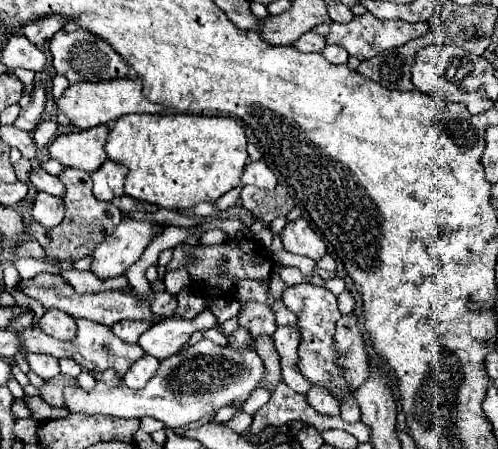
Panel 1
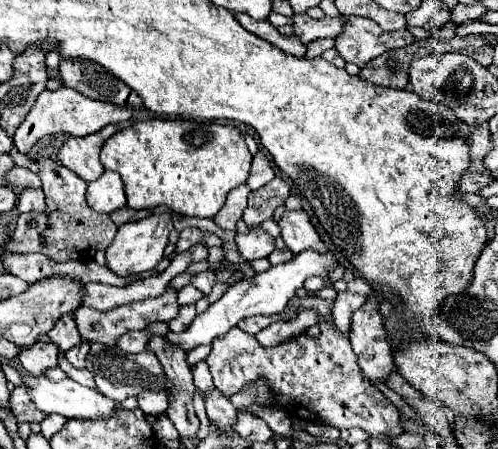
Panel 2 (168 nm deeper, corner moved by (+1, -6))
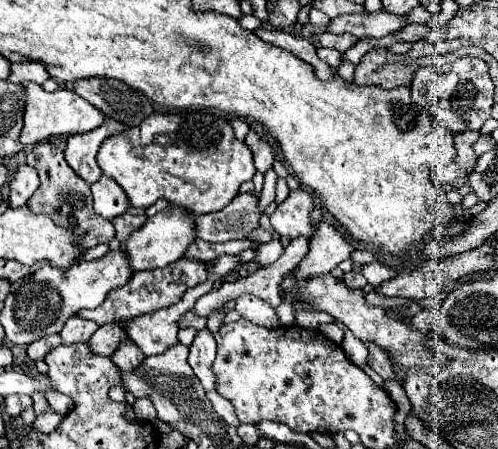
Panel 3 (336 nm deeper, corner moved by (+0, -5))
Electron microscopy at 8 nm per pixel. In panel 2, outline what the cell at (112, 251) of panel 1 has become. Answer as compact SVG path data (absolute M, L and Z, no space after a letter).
M153 214L145 220L137 220L137 222L129 222L119 226L119 232L113 240L113 244L107 248L107 266L119 274L119 276L129 276L129 274L139 274L145 270L155 268L161 258L163 258L163 250L169 244L169 234L173 230L173 222L171 222L171 214Z

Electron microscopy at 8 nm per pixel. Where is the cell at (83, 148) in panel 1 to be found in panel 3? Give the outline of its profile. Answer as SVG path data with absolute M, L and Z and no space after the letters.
M108 119L104 121L102 127L82 133L82 135L72 135L68 137L68 145L66 145L66 163L88 183L94 183L100 179L102 171L96 163L96 153L102 145L102 141L106 137L112 137L116 133L122 133L126 129L126 125L122 125L120 121Z

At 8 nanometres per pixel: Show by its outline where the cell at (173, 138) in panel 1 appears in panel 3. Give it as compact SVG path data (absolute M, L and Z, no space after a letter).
M206 111L152 113L138 127L106 139L98 151L98 165L104 175L112 177L126 191L132 207L150 207L164 197L174 205L186 207L194 215L206 215L224 209L238 195L240 185L250 181L256 173L250 149L234 137L228 119Z

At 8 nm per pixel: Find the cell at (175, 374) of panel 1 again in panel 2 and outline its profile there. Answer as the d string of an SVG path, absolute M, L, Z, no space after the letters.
M21 376L21 382L25 386L25 390L29 392L31 400L35 402L35 406L43 412L43 414L61 414L65 418L97 418L97 416L113 416L117 404L109 398L105 398L103 394L87 388L87 386L81 386L77 382L73 382L71 378L65 378L65 380L59 380L59 382L53 382L45 376L41 378L33 378L33 376Z

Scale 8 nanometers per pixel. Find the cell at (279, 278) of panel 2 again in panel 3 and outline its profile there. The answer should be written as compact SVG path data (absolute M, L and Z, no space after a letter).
M318 223L318 233L314 235L314 241L310 241L308 255L298 263L294 279L300 283L310 277L326 275L338 267L338 263L346 261L352 251L354 247L346 243L332 225Z

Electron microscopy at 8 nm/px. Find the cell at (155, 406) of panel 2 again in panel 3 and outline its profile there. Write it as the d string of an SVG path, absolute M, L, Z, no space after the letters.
M138 399L134 403L134 413L136 413L136 417L142 417L142 421L150 421L150 423L156 421L156 409L154 409L152 401Z

